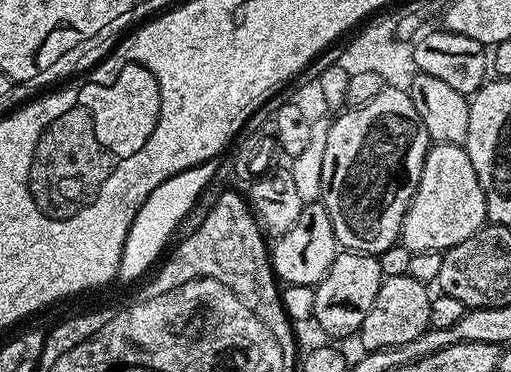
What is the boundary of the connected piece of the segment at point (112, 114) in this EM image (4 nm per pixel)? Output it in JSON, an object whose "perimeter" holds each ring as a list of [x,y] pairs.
{"perimeter":[[[124,64],[116,72],[112,88],[104,90],[102,86],[86,86],[80,94],[80,100],[88,100],[88,106],[94,108],[98,138],[122,156],[134,152],[144,142],[158,112],[158,92],[152,76],[142,68]]]}

